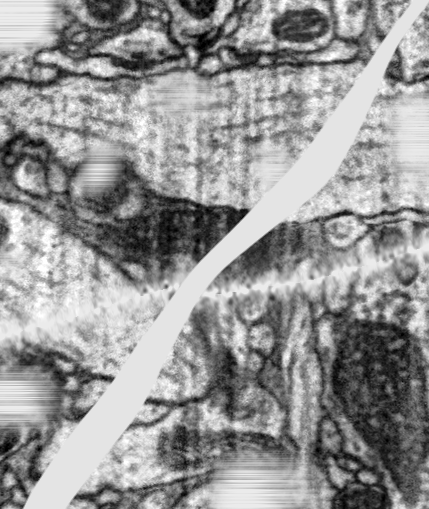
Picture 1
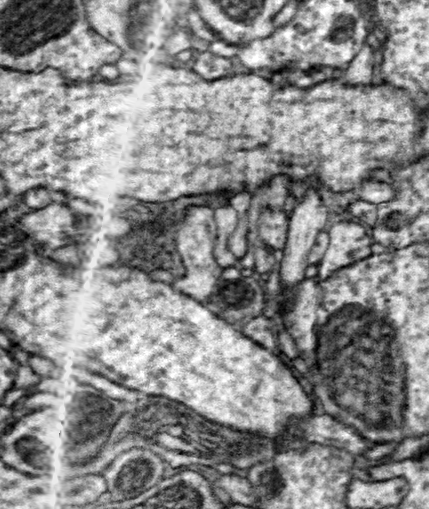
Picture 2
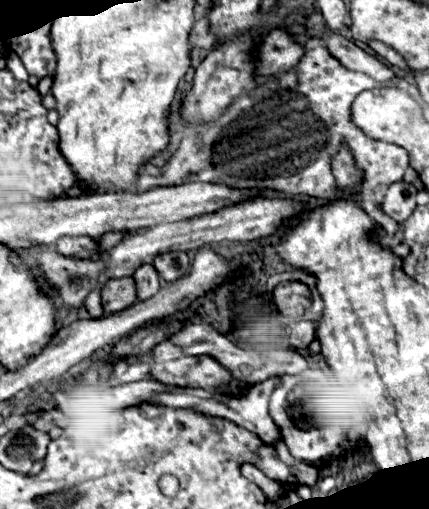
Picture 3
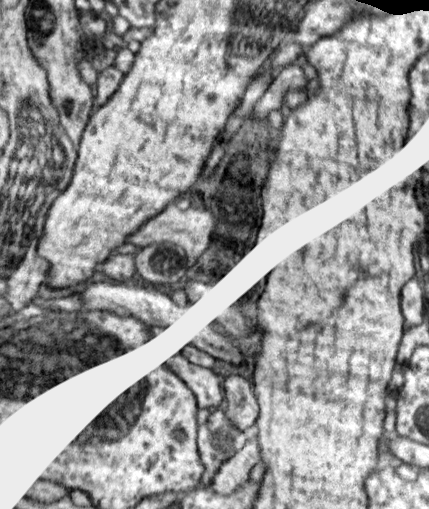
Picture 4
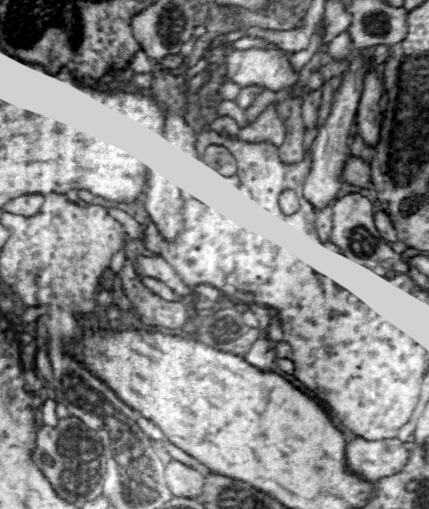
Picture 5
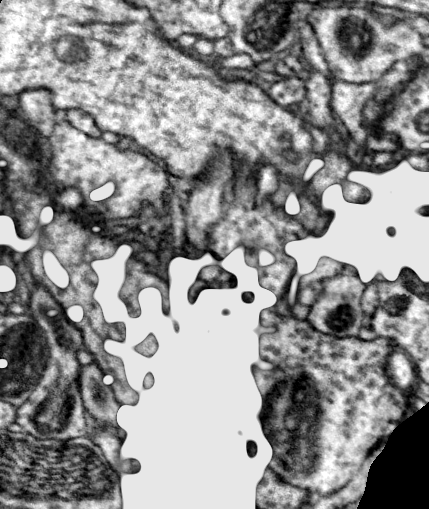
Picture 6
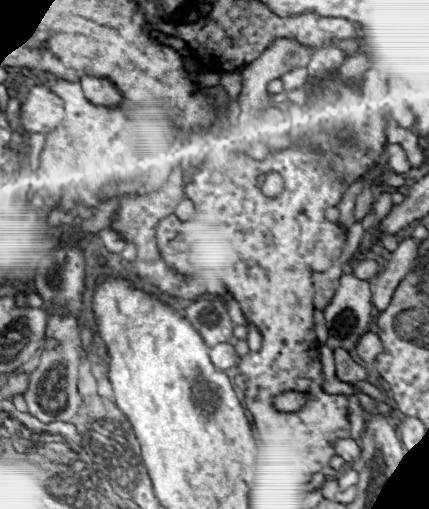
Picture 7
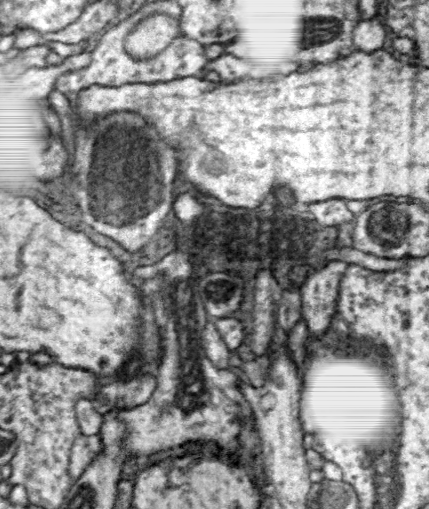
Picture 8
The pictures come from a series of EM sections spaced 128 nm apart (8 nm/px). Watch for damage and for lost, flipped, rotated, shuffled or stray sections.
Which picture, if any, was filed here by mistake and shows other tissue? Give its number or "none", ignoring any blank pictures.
none

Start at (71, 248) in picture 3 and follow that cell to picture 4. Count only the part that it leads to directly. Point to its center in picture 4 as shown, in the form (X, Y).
(54, 36)

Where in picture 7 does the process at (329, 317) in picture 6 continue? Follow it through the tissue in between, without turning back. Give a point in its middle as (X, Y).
(348, 317)

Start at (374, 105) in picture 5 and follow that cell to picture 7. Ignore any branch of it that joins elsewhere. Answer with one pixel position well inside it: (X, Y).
(404, 258)

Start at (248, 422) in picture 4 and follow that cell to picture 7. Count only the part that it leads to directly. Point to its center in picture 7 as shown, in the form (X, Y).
(369, 348)

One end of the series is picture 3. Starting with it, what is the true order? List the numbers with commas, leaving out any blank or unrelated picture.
3, 8, 1, 4, 2, 6, 5, 7

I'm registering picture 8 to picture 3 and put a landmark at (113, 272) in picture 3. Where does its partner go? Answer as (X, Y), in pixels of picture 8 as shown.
(194, 356)

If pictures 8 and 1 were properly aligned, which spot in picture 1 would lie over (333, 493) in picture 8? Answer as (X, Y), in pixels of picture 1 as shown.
(356, 500)

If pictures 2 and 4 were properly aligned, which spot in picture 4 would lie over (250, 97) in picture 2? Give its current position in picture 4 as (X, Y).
(375, 331)

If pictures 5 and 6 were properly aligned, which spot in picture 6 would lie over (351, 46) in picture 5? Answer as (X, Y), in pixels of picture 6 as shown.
(406, 143)

